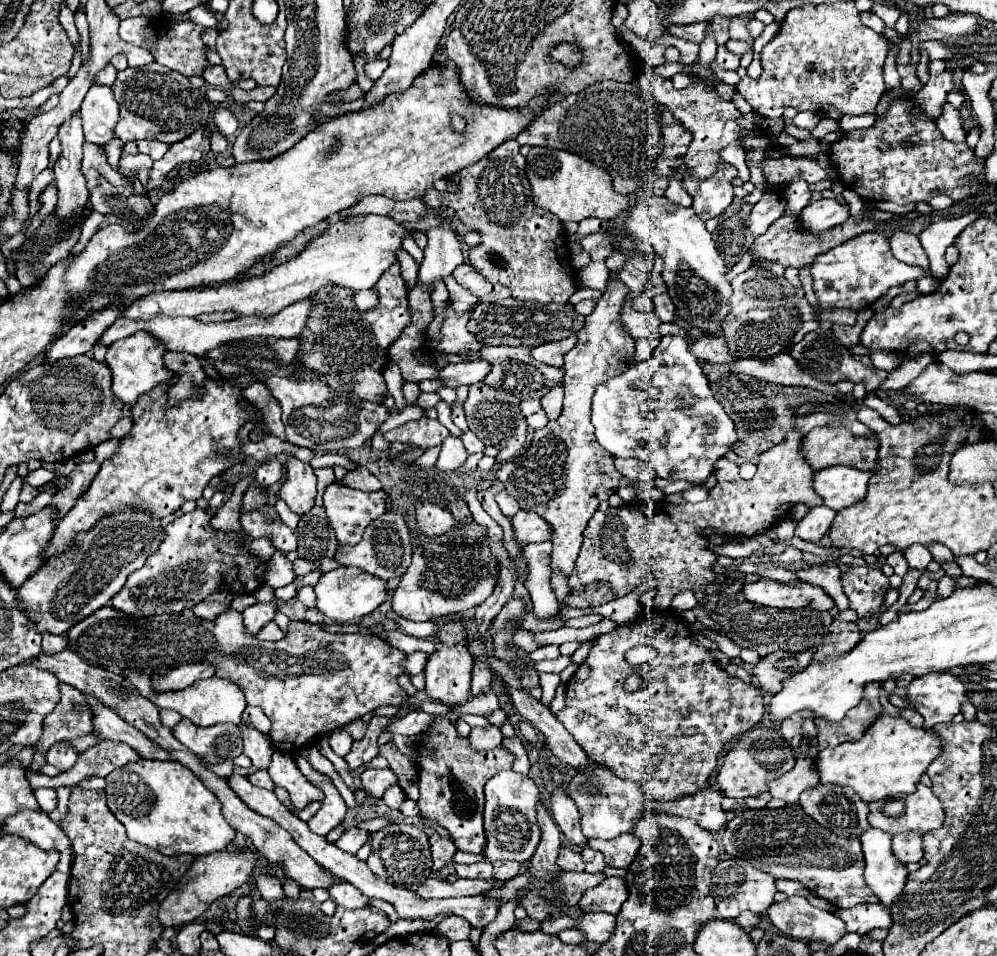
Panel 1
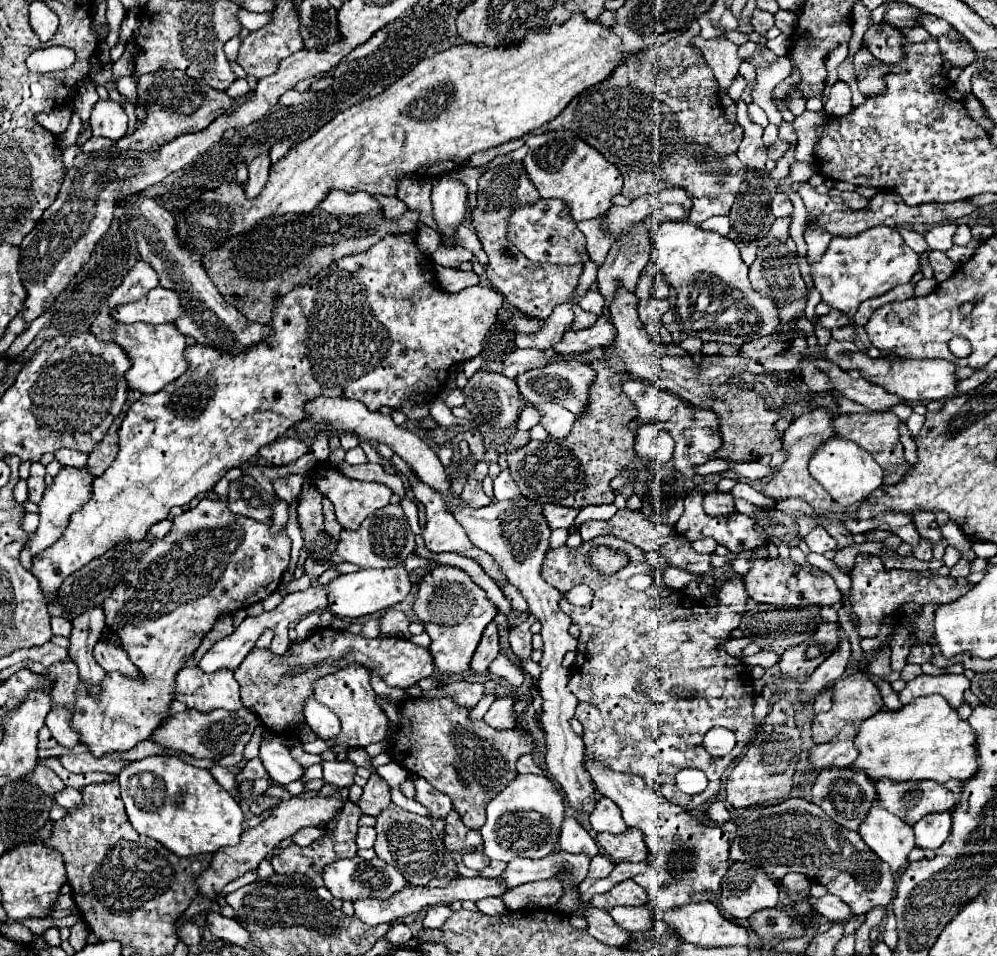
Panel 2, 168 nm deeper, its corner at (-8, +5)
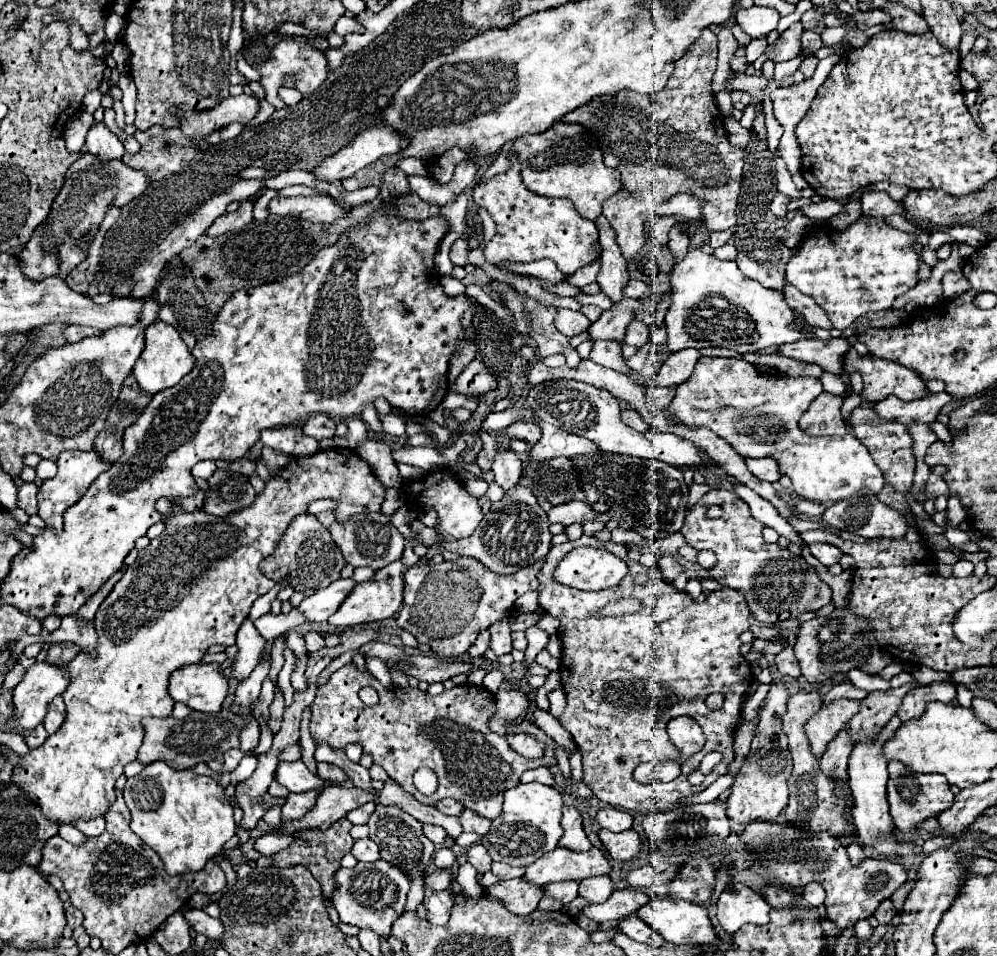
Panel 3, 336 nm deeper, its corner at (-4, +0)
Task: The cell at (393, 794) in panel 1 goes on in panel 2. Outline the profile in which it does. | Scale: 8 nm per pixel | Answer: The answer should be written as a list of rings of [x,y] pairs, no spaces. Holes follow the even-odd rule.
[[[390,762],[390,764],[386,764],[386,766],[380,766],[380,768],[376,768],[376,772],[388,782],[388,786],[392,786],[392,788],[400,788],[400,784],[408,778],[408,772],[400,766],[400,764],[396,764],[396,762]]]

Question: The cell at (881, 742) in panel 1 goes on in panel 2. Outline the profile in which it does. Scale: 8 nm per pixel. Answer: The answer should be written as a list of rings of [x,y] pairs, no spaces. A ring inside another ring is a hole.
[[[938,694],[916,698],[896,712],[880,710],[866,718],[856,736],[856,746],[860,756],[852,768],[874,778],[888,776],[894,782],[934,780],[944,784],[948,780],[964,782],[978,772],[974,730]]]

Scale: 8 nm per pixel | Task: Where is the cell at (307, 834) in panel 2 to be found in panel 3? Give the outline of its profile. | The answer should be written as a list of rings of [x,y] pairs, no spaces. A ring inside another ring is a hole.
[[[270,833],[270,835],[258,837],[256,843],[254,843],[254,849],[260,851],[262,855],[274,855],[274,853],[278,853],[278,851],[282,851],[282,849],[288,849],[292,843],[294,843],[294,837]]]

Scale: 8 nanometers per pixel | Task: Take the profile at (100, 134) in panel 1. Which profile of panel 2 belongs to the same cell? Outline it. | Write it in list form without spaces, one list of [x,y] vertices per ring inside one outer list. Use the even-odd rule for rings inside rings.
[[[98,100],[92,110],[92,132],[94,136],[108,138],[116,142],[128,130],[128,116],[126,112],[112,100]]]

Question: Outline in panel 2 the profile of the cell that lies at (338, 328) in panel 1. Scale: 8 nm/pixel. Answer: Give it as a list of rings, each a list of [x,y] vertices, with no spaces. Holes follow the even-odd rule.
[[[414,228],[410,234],[388,234],[386,238],[382,238],[378,244],[370,246],[368,250],[354,254],[354,256],[344,256],[338,262],[334,262],[334,266],[328,266],[326,270],[320,270],[318,274],[314,274],[314,278],[310,278],[310,282],[302,284],[302,286],[294,286],[294,290],[290,290],[290,294],[282,294],[282,298],[278,298],[276,308],[274,308],[274,316],[270,320],[270,336],[266,336],[262,342],[248,346],[242,354],[222,354],[210,346],[204,344],[192,344],[186,348],[186,358],[190,362],[188,370],[182,374],[182,378],[170,382],[170,386],[164,386],[158,394],[150,394],[150,396],[142,396],[138,402],[134,402],[126,414],[126,418],[122,420],[120,428],[118,428],[118,438],[120,438],[120,452],[116,456],[116,460],[112,462],[112,466],[106,470],[106,474],[98,476],[94,480],[94,494],[92,498],[84,504],[82,510],[74,512],[70,518],[68,528],[64,530],[64,534],[60,536],[60,540],[52,546],[48,546],[42,554],[38,554],[38,558],[32,558],[32,568],[30,572],[36,576],[36,580],[40,582],[42,594],[46,604],[54,602],[60,584],[74,574],[76,570],[80,570],[82,566],[90,564],[94,558],[102,556],[106,550],[114,548],[114,544],[122,544],[122,542],[138,542],[144,540],[144,536],[148,534],[150,526],[164,520],[170,510],[174,506],[186,506],[192,498],[196,498],[202,492],[208,492],[214,488],[214,484],[224,476],[226,470],[230,468],[240,468],[246,460],[250,460],[254,454],[258,454],[258,450],[270,442],[274,442],[274,438],[284,436],[284,432],[288,428],[292,428],[294,424],[298,424],[304,416],[306,416],[306,402],[310,402],[310,398],[318,398],[318,396],[330,396],[330,398],[350,398],[350,400],[358,400],[362,404],[366,404],[368,410],[378,410],[382,406],[388,406],[392,410],[400,408],[406,402],[412,404],[428,404],[432,400],[436,400],[442,392],[442,388],[446,386],[446,376],[448,376],[448,368],[452,364],[458,362],[466,362],[474,356],[480,354],[482,350],[482,342],[488,336],[492,324],[496,322],[498,310],[502,308],[502,294],[498,294],[494,288],[488,286],[470,286],[464,288],[462,292],[450,294],[444,292],[438,282],[436,282],[436,272],[434,272],[434,262],[432,256],[418,250],[416,248],[416,234],[418,228]]]

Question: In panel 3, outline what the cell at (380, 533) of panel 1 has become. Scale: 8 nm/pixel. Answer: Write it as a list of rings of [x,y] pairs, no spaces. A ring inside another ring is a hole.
[[[384,513],[354,515],[354,519],[350,519],[350,523],[344,523],[344,525],[332,523],[328,527],[328,531],[332,535],[332,541],[342,551],[346,563],[350,563],[352,567],[382,569],[382,567],[390,565],[392,561],[400,559],[402,557],[402,551],[404,551],[404,537],[394,527],[394,523],[390,521],[390,517],[384,515]]]

